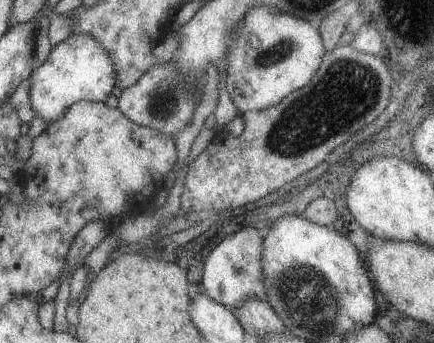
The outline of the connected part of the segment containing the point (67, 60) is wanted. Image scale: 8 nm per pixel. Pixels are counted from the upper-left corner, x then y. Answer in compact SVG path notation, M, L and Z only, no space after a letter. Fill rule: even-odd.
M75 33L55 46L48 60L37 66L29 79L31 108L45 121L65 118L67 111L81 101L102 102L116 84L116 72L108 50L89 33Z

